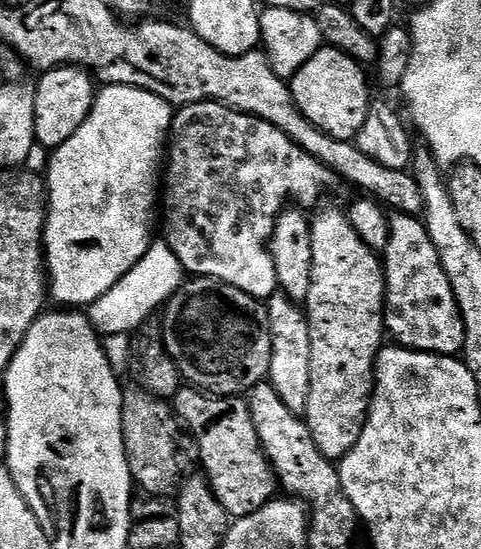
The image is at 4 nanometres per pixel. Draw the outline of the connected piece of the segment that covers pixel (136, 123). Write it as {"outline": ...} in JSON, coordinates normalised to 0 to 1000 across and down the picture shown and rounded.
{"outline":[[[214,157],[164,235],[110,282],[100,315],[98,388],[87,459],[100,534],[129,556],[183,559],[299,464],[314,444],[312,410],[328,373],[328,324],[362,197],[339,179],[274,157]]]}

